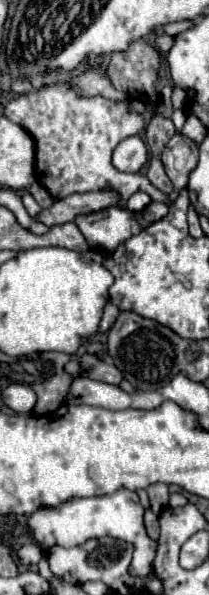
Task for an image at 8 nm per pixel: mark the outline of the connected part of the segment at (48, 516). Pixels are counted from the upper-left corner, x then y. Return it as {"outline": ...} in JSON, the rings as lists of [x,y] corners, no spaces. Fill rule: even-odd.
{"outline":[[[118,489],[112,495],[70,499],[58,507],[42,507],[28,517],[28,527],[36,543],[42,545],[44,549],[50,549],[54,545],[76,547],[88,539],[94,539],[94,537],[100,539],[104,535],[130,541],[134,543],[134,555],[138,555],[138,565],[132,565],[130,571],[134,575],[148,575],[152,571],[152,557],[156,555],[156,541],[152,541],[146,535],[142,515],[144,515],[144,507],[140,505],[138,495],[130,489]]]}

